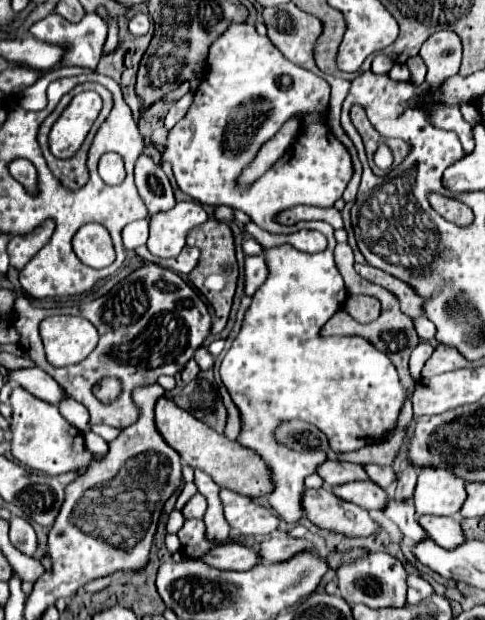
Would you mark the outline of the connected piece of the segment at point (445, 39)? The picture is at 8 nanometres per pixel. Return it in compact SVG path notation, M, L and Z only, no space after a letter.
M451 30L435 32L421 46L421 56L427 64L429 88L439 88L439 84L455 76L461 66L461 40Z

